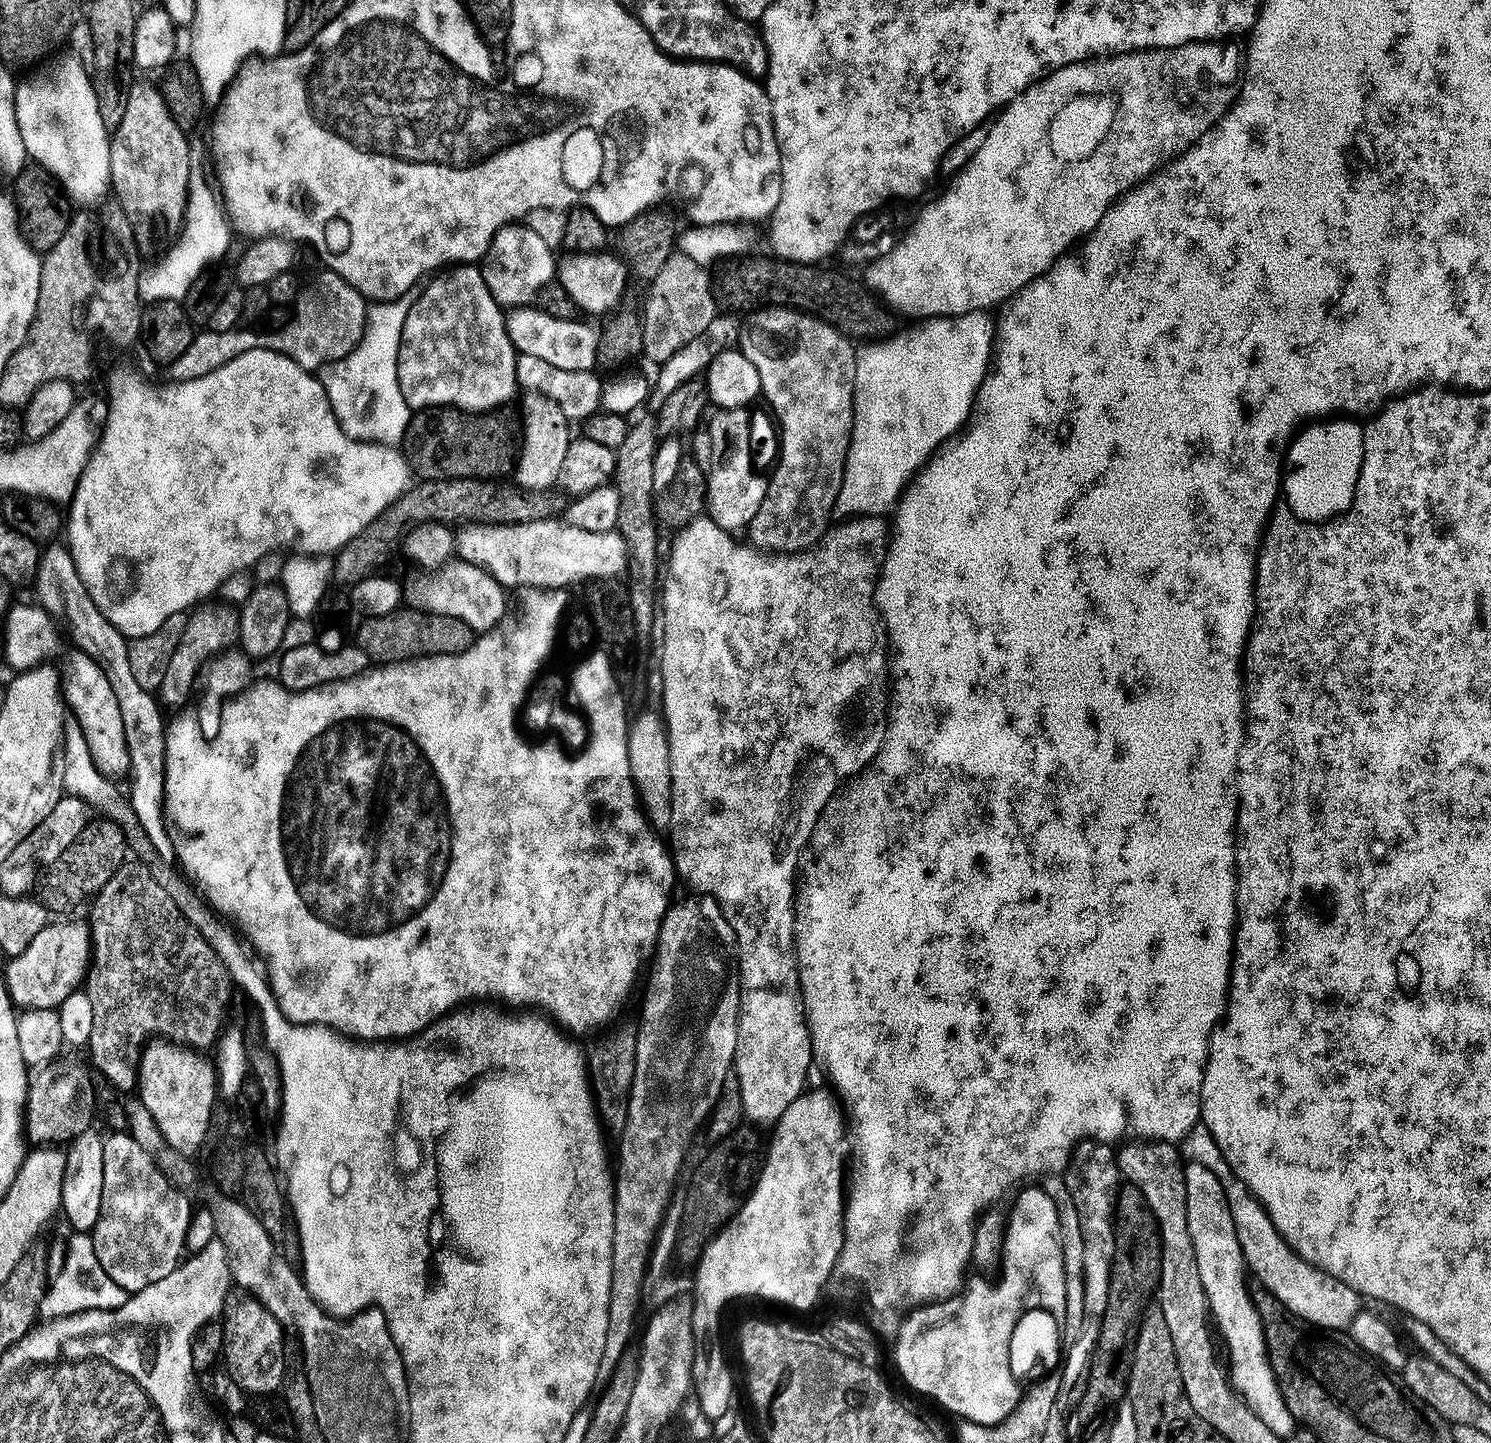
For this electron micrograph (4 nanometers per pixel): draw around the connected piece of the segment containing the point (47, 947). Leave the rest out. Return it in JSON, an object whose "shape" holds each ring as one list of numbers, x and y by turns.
{"shape":[[56,922,42,930,22,956,11,959,10,986,14,991,17,1011,58,1010,72,994,84,986,82,984,92,960,91,934,93,935,89,923,60,925]]}

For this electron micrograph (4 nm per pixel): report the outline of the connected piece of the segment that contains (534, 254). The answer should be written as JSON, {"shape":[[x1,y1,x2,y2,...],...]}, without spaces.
{"shape":[[524,226,503,228,495,236,489,257,485,259,482,271,493,303,501,308,529,307,540,292,557,279,557,257,552,257,553,247,541,233,527,232]]}

